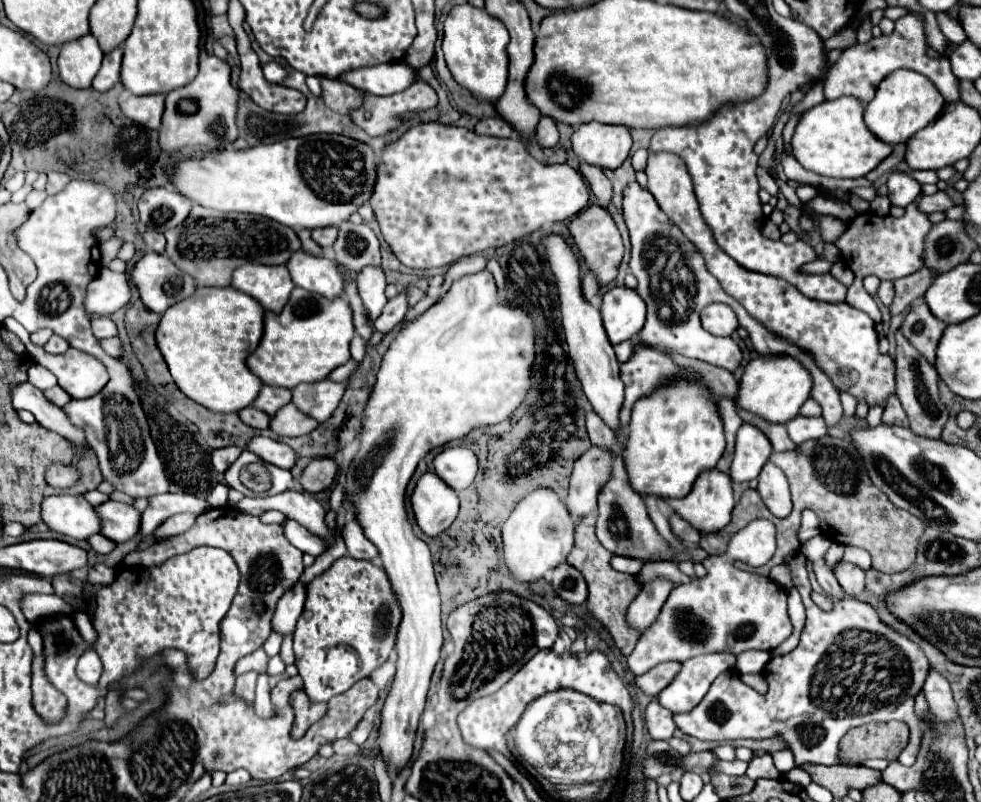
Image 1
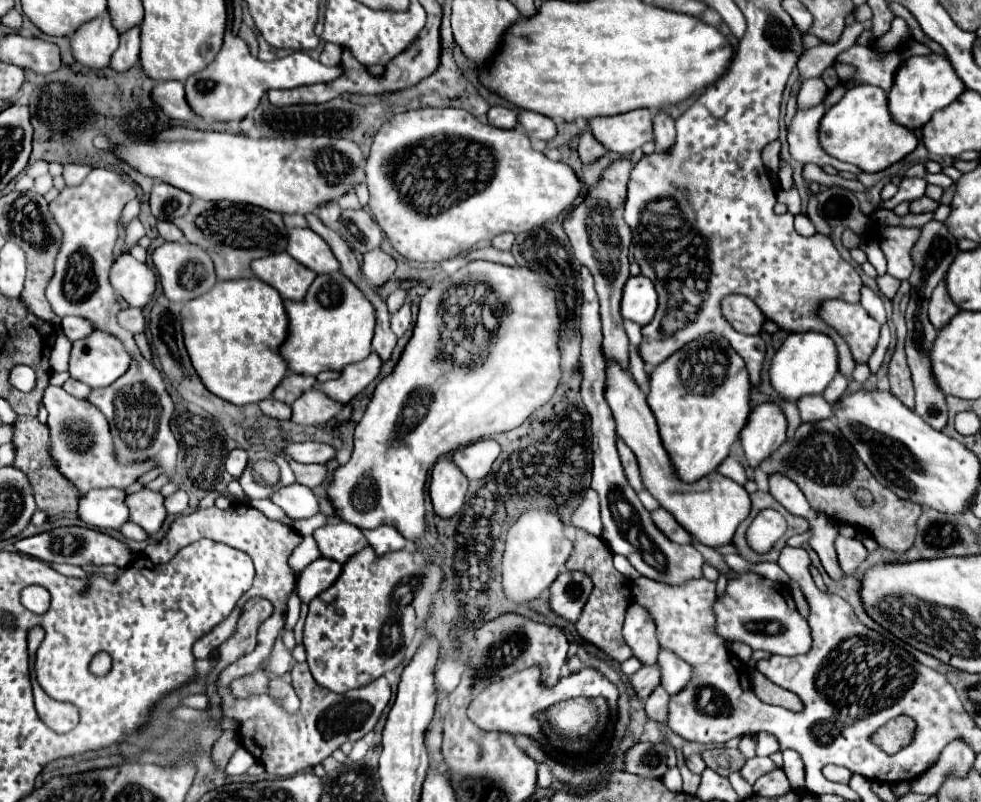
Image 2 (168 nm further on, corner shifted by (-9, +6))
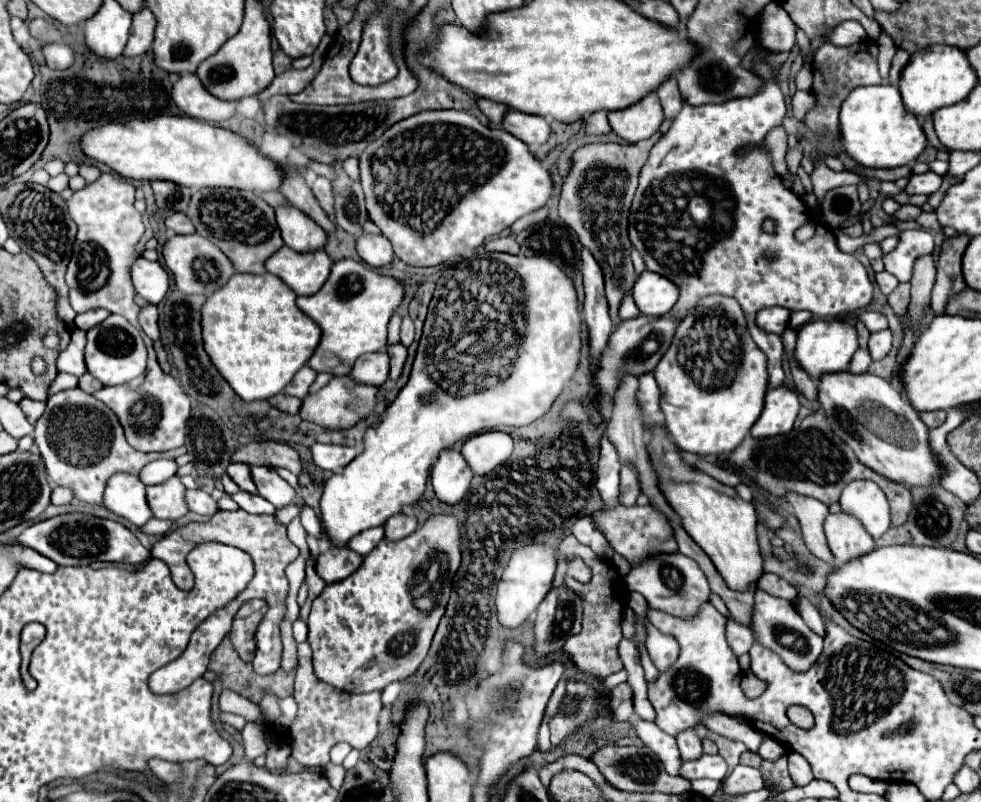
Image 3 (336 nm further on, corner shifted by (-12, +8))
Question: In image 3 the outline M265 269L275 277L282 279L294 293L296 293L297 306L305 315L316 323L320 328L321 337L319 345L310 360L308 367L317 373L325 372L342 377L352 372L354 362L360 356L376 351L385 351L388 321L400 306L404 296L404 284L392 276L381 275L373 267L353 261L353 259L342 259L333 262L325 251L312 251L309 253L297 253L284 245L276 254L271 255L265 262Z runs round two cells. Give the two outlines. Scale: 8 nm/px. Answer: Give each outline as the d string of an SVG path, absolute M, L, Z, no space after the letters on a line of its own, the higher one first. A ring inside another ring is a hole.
M284 245L265 262L265 269L282 279L297 296L318 292L330 275L333 261L325 251L297 253Z
M342 259L333 262L330 275L322 288L307 296L297 296L297 306L305 315L316 323L320 328L321 337L319 345L310 360L307 361L308 367L317 373L325 372L342 377L352 372L354 362L360 356L376 351L385 351L388 321L400 306L404 296L404 284L392 276L381 275L373 267L363 263L353 261L353 259Z

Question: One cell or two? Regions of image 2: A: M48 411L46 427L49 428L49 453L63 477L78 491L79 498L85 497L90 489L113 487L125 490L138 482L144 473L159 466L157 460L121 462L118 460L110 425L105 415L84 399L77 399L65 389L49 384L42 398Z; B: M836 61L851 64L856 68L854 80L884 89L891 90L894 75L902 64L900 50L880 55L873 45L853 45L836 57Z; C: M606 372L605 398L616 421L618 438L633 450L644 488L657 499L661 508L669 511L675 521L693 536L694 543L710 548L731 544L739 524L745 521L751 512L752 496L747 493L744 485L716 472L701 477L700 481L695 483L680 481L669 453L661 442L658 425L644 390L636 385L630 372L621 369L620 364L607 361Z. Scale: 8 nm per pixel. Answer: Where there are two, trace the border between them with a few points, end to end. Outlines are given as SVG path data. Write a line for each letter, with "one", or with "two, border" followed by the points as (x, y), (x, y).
A: one
B: one
C: one

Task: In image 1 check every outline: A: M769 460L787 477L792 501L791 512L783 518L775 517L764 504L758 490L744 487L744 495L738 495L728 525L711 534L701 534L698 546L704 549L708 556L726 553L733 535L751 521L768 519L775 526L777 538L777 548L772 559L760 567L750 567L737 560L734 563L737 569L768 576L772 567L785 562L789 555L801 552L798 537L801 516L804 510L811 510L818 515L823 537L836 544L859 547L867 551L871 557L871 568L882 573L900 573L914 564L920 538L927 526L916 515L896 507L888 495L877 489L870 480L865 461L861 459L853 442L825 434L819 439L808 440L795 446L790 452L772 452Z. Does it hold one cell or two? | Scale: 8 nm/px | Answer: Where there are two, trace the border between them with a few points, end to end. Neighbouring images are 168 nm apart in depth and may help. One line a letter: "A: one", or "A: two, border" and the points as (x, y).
A: one

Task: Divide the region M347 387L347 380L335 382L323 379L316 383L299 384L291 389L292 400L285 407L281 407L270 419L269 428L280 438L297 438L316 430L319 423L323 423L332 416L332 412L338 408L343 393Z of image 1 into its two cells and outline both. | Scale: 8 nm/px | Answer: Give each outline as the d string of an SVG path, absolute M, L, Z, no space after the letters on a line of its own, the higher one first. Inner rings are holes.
M323 379L316 383L299 384L291 389L291 403L303 414L323 423L338 408L346 387L347 380L335 382Z
M290 402L274 414L270 419L269 428L280 438L297 438L316 430L318 425L316 419L303 414Z

